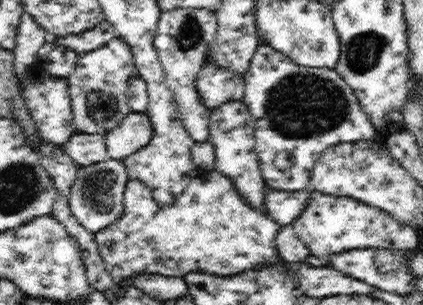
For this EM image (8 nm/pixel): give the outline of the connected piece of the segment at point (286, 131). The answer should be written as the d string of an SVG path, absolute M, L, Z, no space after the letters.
M262 43L243 80L243 102L248 106L255 127L255 152L270 190L309 189L315 161L328 147L376 139L376 129L360 107L355 92L334 69L301 67Z

